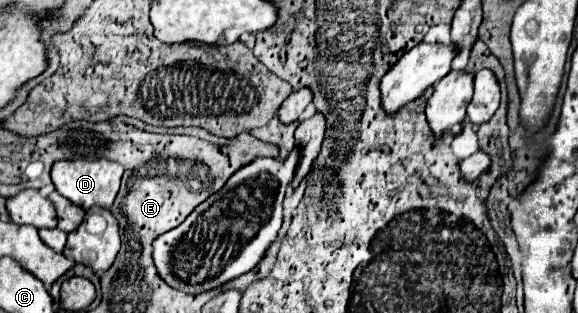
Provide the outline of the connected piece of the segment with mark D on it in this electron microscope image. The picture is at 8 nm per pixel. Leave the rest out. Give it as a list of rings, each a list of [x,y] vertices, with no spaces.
[[[59,160],[57,164],[53,164],[51,170],[51,178],[57,192],[67,200],[71,200],[75,206],[81,206],[83,210],[89,210],[93,206],[109,208],[119,192],[121,176],[123,166],[111,160],[69,160],[69,162]]]

